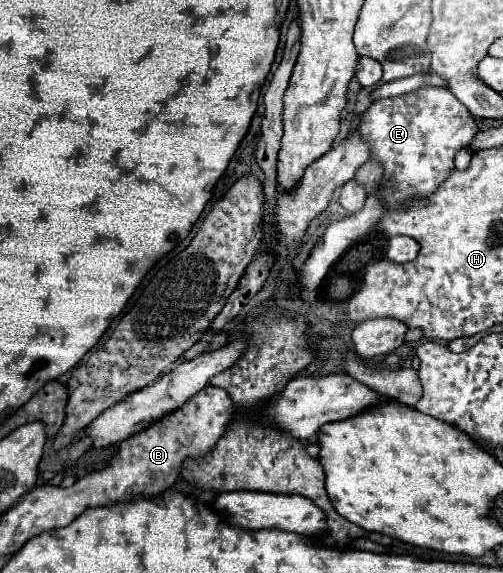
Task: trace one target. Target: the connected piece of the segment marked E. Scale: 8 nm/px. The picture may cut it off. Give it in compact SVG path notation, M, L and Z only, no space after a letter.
M429 85L413 93L373 101L357 125L371 151L371 161L383 167L379 191L387 209L399 209L413 199L431 197L455 169L455 155L469 147L479 127L473 115L447 87Z

